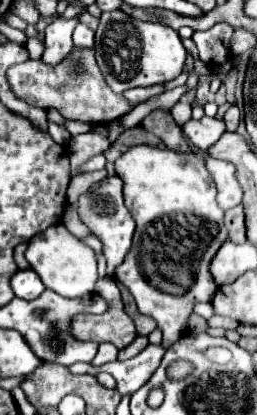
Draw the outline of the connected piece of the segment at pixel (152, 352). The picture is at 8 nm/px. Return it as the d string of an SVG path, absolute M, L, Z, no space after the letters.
M147 345L139 355L135 355L133 359L127 359L123 363L113 361L113 363L101 365L101 367L93 367L89 363L75 363L75 365L69 367L69 371L71 373L101 373L101 371L107 371L115 377L119 395L125 397L125 395L133 395L139 387L143 387L151 379L151 375L159 367L163 355L165 355L163 345Z

